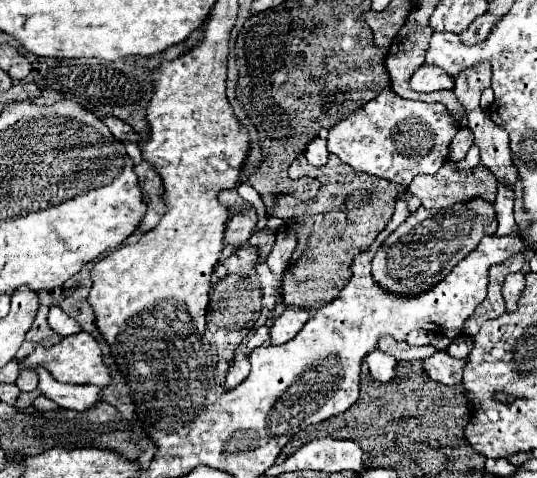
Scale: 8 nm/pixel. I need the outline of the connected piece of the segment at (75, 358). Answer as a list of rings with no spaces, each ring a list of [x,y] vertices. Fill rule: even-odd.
[[[78,333],[78,335],[70,335],[66,339],[62,339],[60,343],[56,343],[52,349],[44,349],[44,347],[36,347],[36,351],[32,355],[28,355],[24,361],[20,361],[20,369],[36,369],[36,365],[44,363],[44,367],[52,373],[52,377],[56,381],[62,383],[74,383],[74,385],[98,385],[98,387],[106,387],[110,385],[112,377],[110,371],[102,359],[102,351],[98,341],[90,335],[90,333]]]

